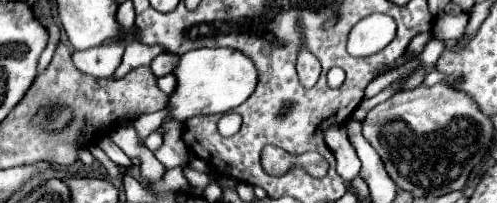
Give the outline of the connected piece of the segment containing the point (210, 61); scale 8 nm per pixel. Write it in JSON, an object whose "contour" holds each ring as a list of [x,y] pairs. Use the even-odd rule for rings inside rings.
{"contour":[[[198,48],[192,52],[186,52],[174,72],[176,76],[176,88],[168,98],[168,104],[154,112],[154,114],[144,114],[134,122],[134,128],[138,128],[140,138],[144,140],[148,134],[152,134],[156,128],[160,128],[166,118],[186,122],[188,118],[194,116],[208,116],[208,114],[224,114],[230,112],[232,108],[240,106],[252,92],[258,82],[256,68],[250,58],[246,58],[238,50],[230,48]]]}

